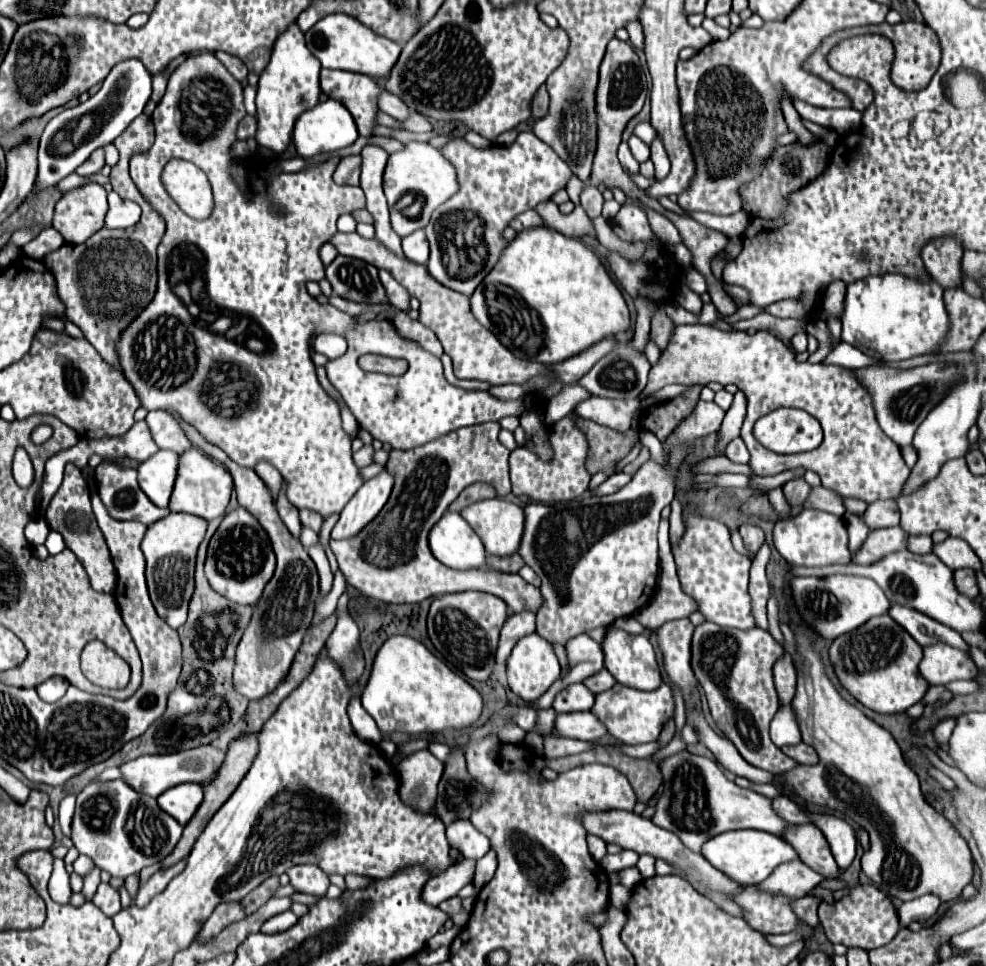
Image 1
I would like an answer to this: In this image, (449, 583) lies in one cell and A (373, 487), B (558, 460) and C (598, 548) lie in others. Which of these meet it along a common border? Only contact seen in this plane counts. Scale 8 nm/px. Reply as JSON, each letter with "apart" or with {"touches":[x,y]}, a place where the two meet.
{"A":{"touches":[362,528]},"B":{"touches":[509,472]},"C":{"touches":[543,599]}}

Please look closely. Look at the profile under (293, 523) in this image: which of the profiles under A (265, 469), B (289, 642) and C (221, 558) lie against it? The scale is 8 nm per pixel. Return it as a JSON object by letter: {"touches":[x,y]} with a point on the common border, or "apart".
{"A":{"touches":[279,492]},"B":{"touches":[284,523]},"C":"apart"}

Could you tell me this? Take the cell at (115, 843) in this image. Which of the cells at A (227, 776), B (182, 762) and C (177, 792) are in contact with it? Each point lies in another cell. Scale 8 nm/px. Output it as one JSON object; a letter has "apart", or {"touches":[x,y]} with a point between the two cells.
{"A":{"touches":[174,846]},"B":{"touches":[138,790]},"C":{"touches":[168,813]}}

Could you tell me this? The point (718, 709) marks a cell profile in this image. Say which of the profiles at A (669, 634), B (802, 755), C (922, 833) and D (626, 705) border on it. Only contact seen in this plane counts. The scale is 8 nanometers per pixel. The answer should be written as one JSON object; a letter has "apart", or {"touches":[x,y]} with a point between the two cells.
{"A":{"touches":[690,658]},"B":{"touches":[788,756]},"C":{"touches":[788,770]},"D":"apart"}

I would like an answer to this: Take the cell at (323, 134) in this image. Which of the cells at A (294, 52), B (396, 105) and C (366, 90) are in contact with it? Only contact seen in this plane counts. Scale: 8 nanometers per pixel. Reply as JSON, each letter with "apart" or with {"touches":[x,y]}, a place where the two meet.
{"A":{"touches":[298,117]},"B":"apart","C":{"touches":[349,112]}}

